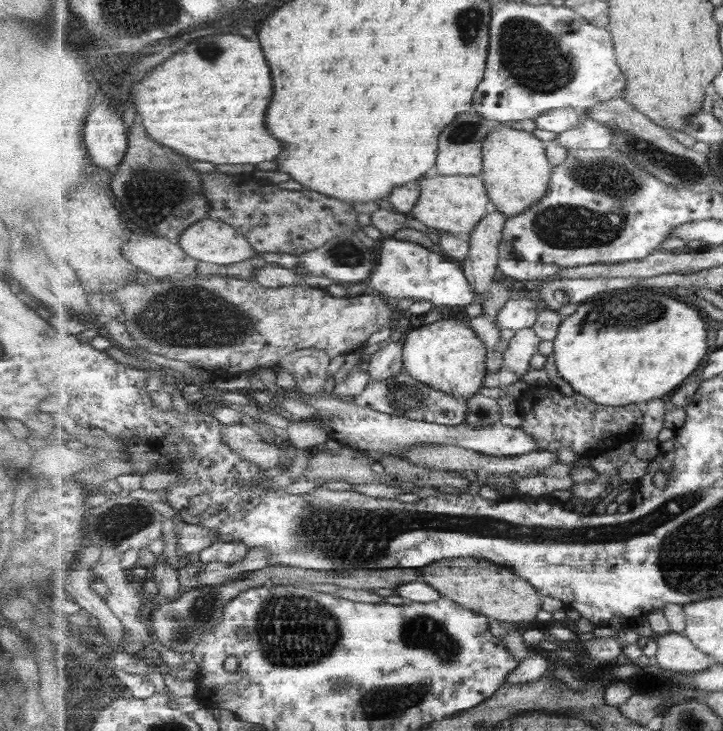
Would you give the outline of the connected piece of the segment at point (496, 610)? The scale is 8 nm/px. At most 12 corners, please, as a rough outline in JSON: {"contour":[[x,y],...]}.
{"contour":[[446,559],[420,571],[443,596],[505,625],[545,595],[509,567]]}

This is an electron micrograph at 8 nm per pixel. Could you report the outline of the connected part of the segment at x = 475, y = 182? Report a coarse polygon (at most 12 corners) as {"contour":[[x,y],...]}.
{"contour":[[433,173],[409,215],[469,236],[491,211],[479,176]]}

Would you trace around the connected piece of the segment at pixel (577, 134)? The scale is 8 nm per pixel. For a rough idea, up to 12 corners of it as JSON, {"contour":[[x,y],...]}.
{"contour":[[588,118],[579,127],[559,134],[567,150],[607,150],[615,132]]}

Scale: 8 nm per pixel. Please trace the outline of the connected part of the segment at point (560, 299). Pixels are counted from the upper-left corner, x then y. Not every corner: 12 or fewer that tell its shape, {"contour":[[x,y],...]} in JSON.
{"contour":[[631,278],[567,279],[541,284],[534,294],[559,311],[597,294],[639,287]]}

